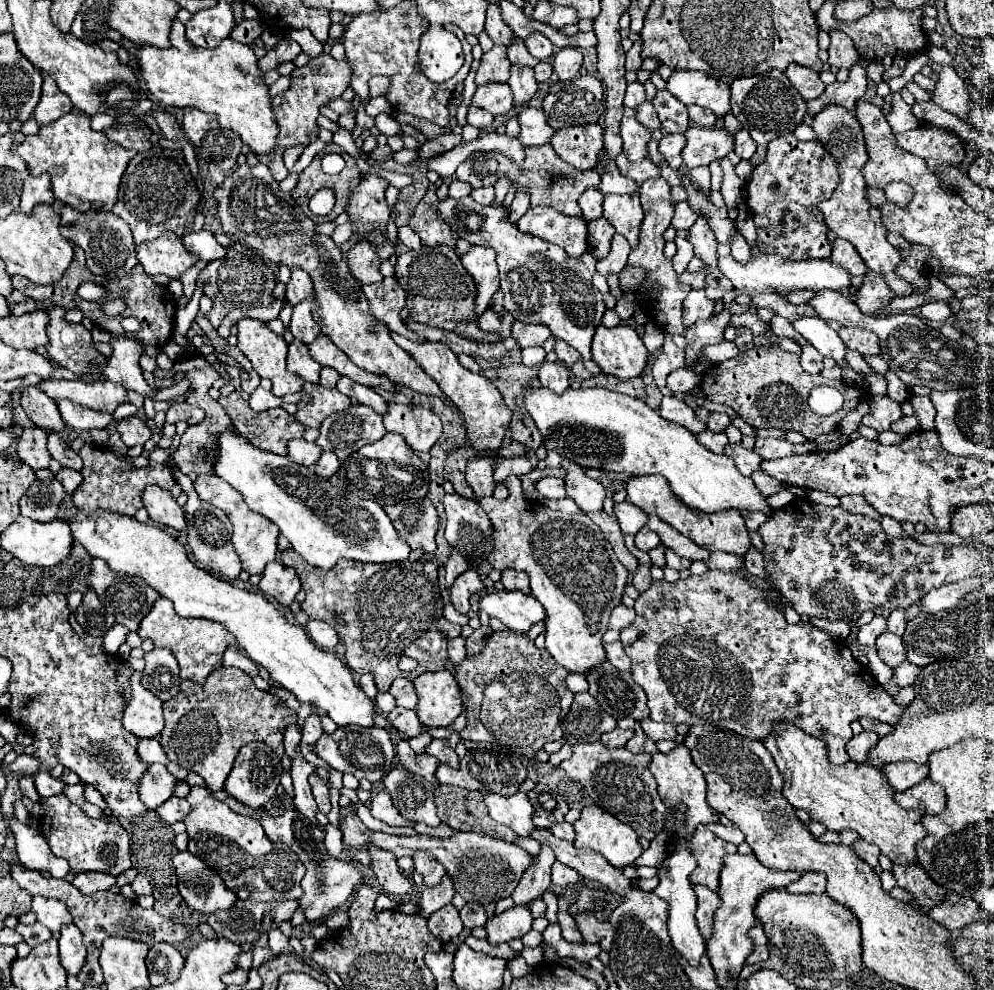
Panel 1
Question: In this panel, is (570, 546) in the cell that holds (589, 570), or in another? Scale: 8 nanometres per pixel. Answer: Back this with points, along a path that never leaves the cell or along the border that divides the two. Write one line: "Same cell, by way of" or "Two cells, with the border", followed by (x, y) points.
Same cell, by way of (584, 557)

